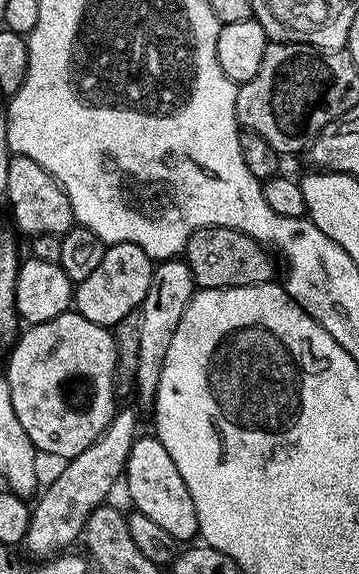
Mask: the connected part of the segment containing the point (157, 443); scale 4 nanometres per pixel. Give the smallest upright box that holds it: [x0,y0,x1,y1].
[124,438,198,541]

